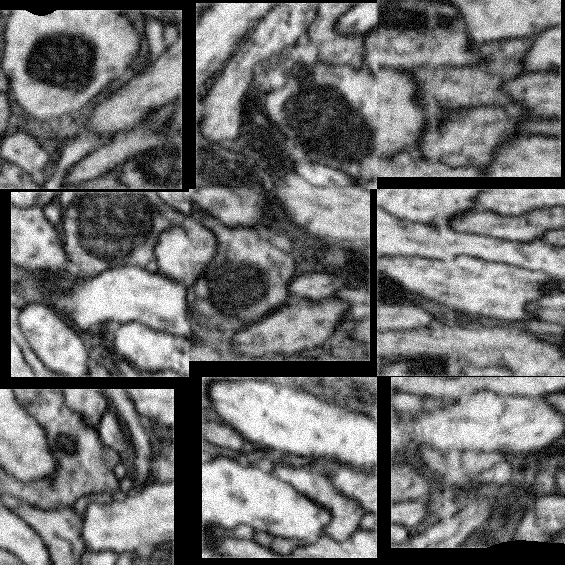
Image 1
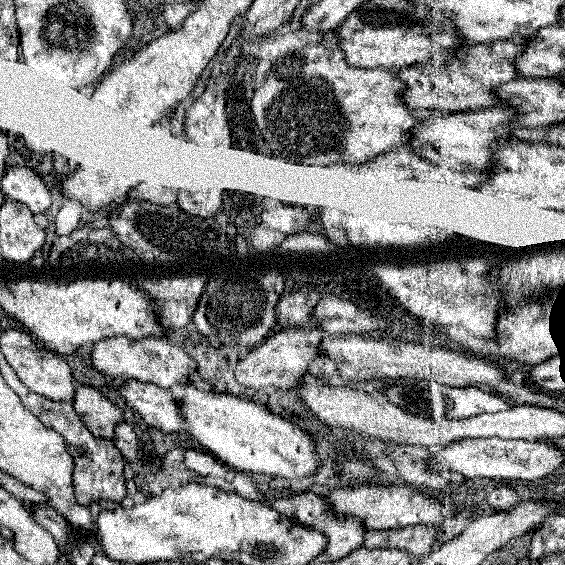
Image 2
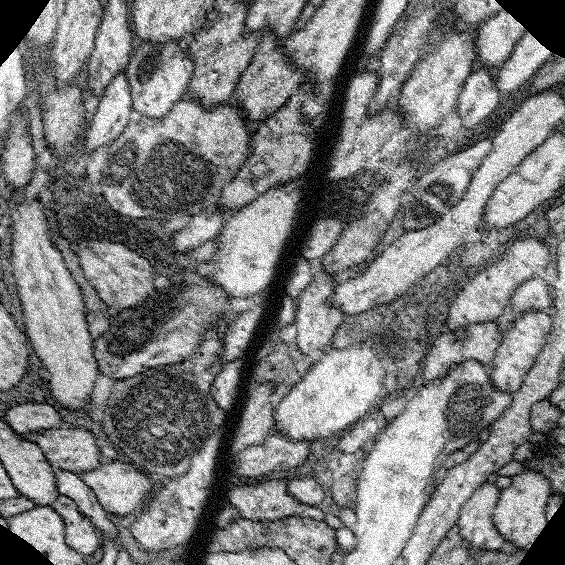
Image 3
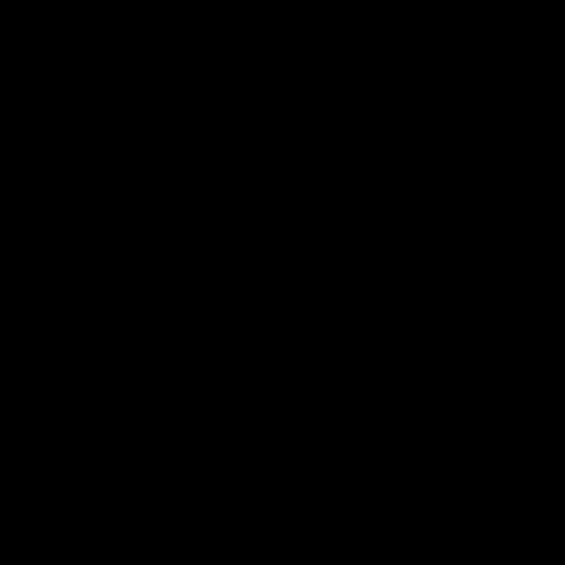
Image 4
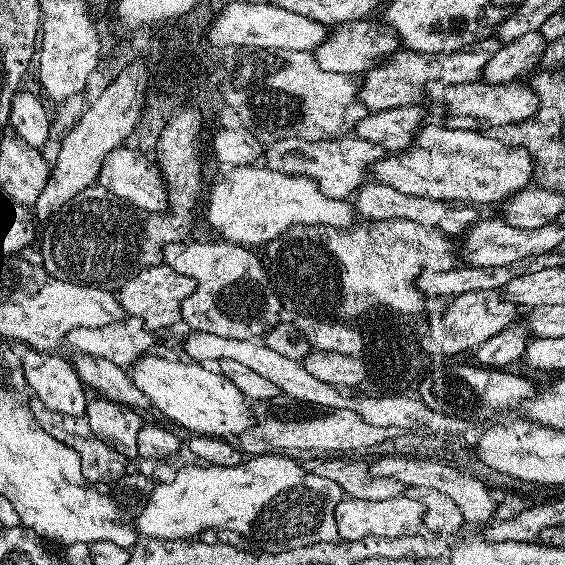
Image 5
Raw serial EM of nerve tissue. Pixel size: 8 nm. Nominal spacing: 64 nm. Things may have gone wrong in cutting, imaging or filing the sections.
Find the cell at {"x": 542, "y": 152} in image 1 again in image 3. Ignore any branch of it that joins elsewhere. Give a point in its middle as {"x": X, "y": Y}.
{"x": 335, "y": 42}

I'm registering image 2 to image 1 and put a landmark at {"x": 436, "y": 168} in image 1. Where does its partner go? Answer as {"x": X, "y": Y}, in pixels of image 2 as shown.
{"x": 447, "y": 172}

